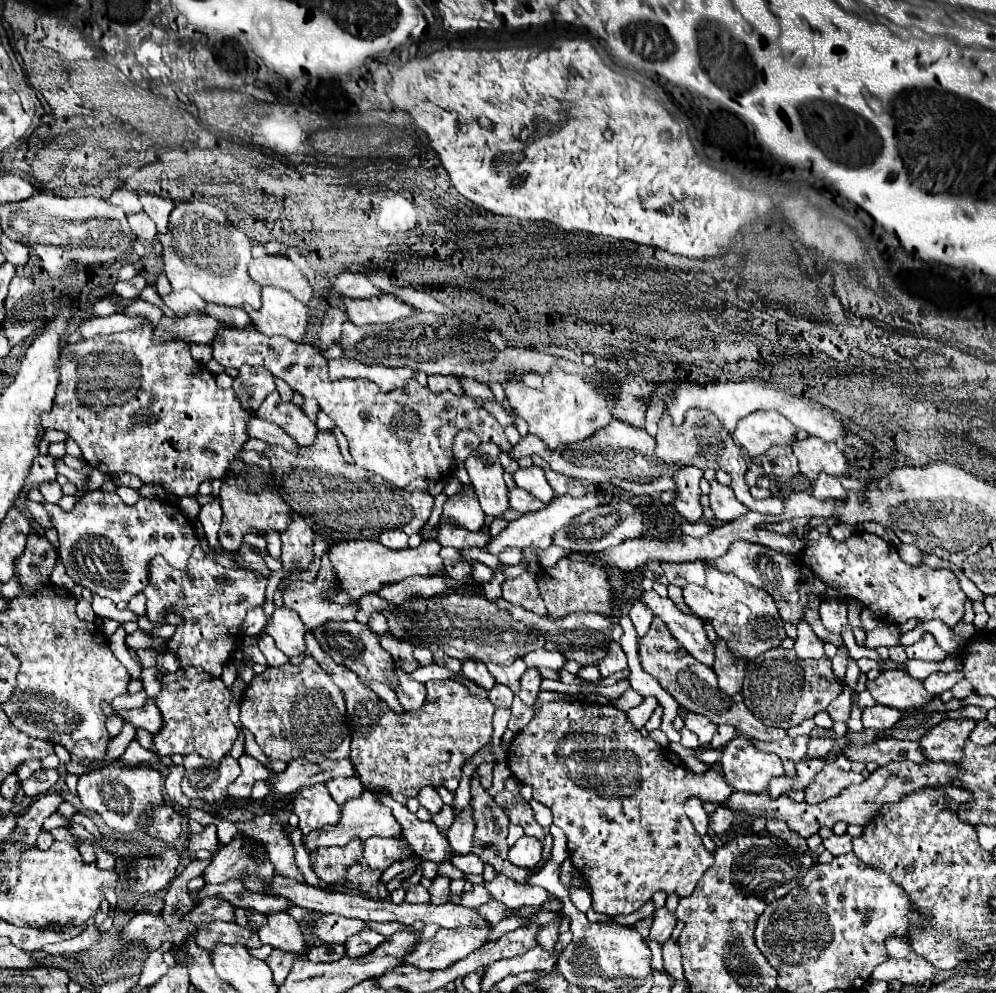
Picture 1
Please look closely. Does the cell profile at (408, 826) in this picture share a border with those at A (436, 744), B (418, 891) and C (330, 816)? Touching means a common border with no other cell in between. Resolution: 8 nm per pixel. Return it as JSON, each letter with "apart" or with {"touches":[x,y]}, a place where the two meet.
{"A":{"touches":[391,796]},"B":"apart","C":"apart"}

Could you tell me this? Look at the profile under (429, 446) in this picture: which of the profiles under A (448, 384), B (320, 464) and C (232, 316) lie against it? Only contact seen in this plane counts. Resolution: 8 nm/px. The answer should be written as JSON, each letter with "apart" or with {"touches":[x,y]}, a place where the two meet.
{"A":{"touches":[443,391]},"B":{"touches":[377,475]},"C":{"touches":[240,328]}}

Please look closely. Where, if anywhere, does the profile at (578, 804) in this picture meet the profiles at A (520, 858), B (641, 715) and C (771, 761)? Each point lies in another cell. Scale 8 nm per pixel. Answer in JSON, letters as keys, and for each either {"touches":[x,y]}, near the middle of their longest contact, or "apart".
{"A":"apart","B":{"touches":[630,722]},"C":{"touches":[725,780]}}

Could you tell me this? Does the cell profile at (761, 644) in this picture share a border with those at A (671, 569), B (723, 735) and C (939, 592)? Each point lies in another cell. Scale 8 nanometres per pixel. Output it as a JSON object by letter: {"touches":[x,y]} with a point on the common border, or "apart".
{"A":{"touches":[698,584]},"B":"apart","C":{"touches":[779,613]}}

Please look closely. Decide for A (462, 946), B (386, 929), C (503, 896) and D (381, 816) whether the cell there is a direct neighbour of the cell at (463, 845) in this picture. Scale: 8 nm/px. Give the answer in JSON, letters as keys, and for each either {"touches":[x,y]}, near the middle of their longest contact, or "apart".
{"A":"apart","B":"apart","C":"apart","D":"apart"}

